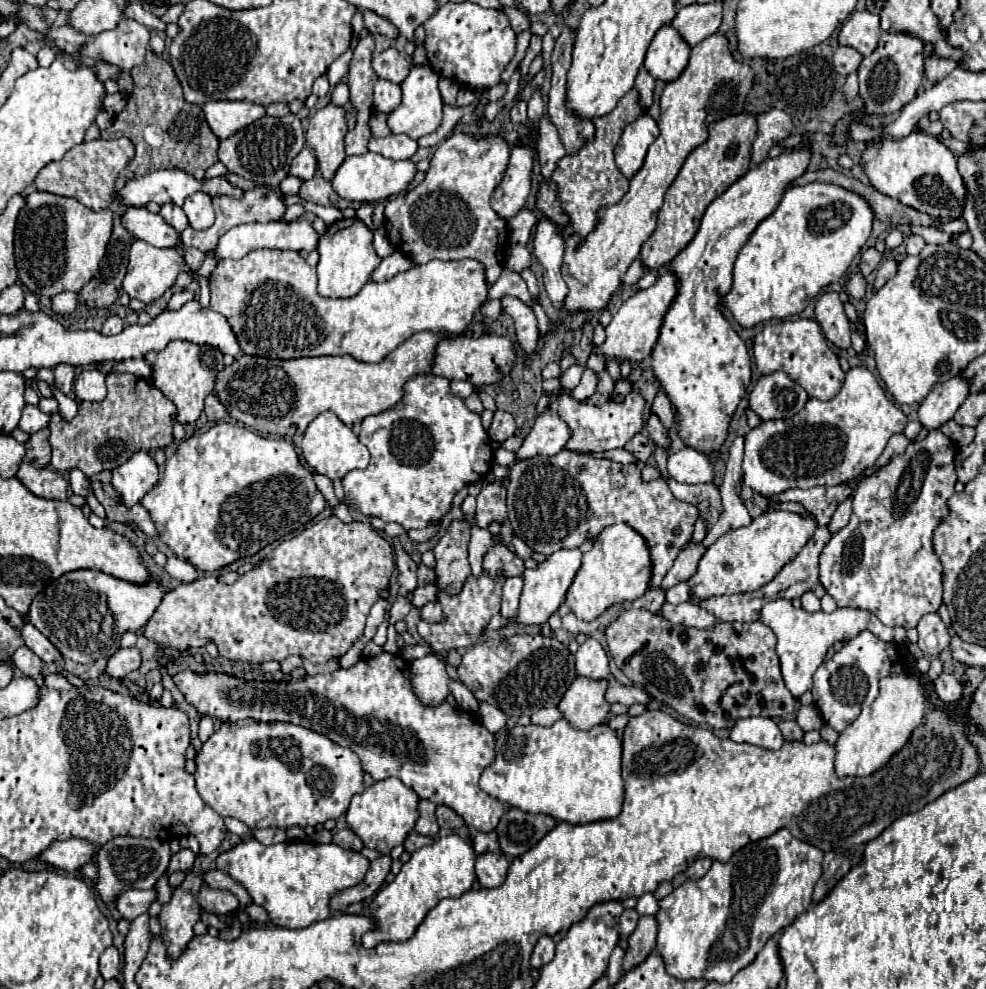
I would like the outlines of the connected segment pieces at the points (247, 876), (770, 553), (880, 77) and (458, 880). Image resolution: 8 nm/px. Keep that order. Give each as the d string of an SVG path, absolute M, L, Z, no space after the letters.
M250 838L220 854L216 866L248 890L252 902L268 912L272 924L284 928L306 928L328 918L328 900L344 888L358 886L364 880L370 862L360 852L344 850L336 844L282 842L264 846Z
M766 512L754 518L748 526L732 530L720 536L700 560L700 568L692 580L688 580L692 594L700 600L724 594L754 592L768 584L780 568L792 560L800 548L808 542L816 528L816 520L802 518L792 512Z
M904 32L882 34L878 48L866 56L858 68L860 96L868 114L890 114L904 108L914 96L924 76L924 42Z
M458 834L438 838L434 840L434 844L414 850L412 858L402 866L394 882L386 884L372 900L370 914L376 920L378 928L366 932L362 936L362 944L366 948L374 948L378 942L386 942L386 940L392 942L408 940L416 932L420 922L426 918L426 914L440 900L450 896L462 896L472 888L476 880L474 862L476 862L476 852L472 842L468 842Z

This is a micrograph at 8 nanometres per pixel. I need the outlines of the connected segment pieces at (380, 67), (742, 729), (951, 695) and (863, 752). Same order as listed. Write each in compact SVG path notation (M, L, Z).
M388 48L388 50L380 52L372 60L372 68L378 74L378 78L386 78L394 84L402 84L406 80L406 76L410 74L408 60L396 48Z
M764 716L736 720L736 724L730 728L730 738L738 744L746 742L746 744L754 744L766 750L776 750L784 742L776 722Z
M942 672L934 682L934 692L938 694L938 698L946 704L956 704L962 698L962 682L956 680L952 674Z
M900 672L894 676L886 676L880 680L880 694L872 706L866 706L860 716L840 732L836 740L836 774L842 776L870 776L878 768L882 768L892 752L898 752L912 730L920 724L920 720L930 708L930 700L924 692L924 684L914 672Z

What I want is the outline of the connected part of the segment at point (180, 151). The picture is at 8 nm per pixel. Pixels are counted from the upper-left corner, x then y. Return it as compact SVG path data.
M148 50L144 64L132 68L132 78L134 78L134 92L130 94L124 112L120 112L114 118L112 126L102 132L106 140L126 136L136 146L134 158L116 178L116 188L122 188L124 180L130 180L132 176L144 176L152 170L164 170L164 168L184 170L196 180L204 178L206 168L218 162L216 156L218 138L210 130L202 108L196 104L188 104L184 100L182 86L174 74L174 68L162 56L156 56L152 50Z

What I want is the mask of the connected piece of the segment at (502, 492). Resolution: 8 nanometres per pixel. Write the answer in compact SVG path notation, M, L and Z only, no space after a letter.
M496 480L486 484L486 488L478 494L476 524L480 528L488 528L492 522L498 522L498 524L508 522L506 488L508 488L506 480Z

